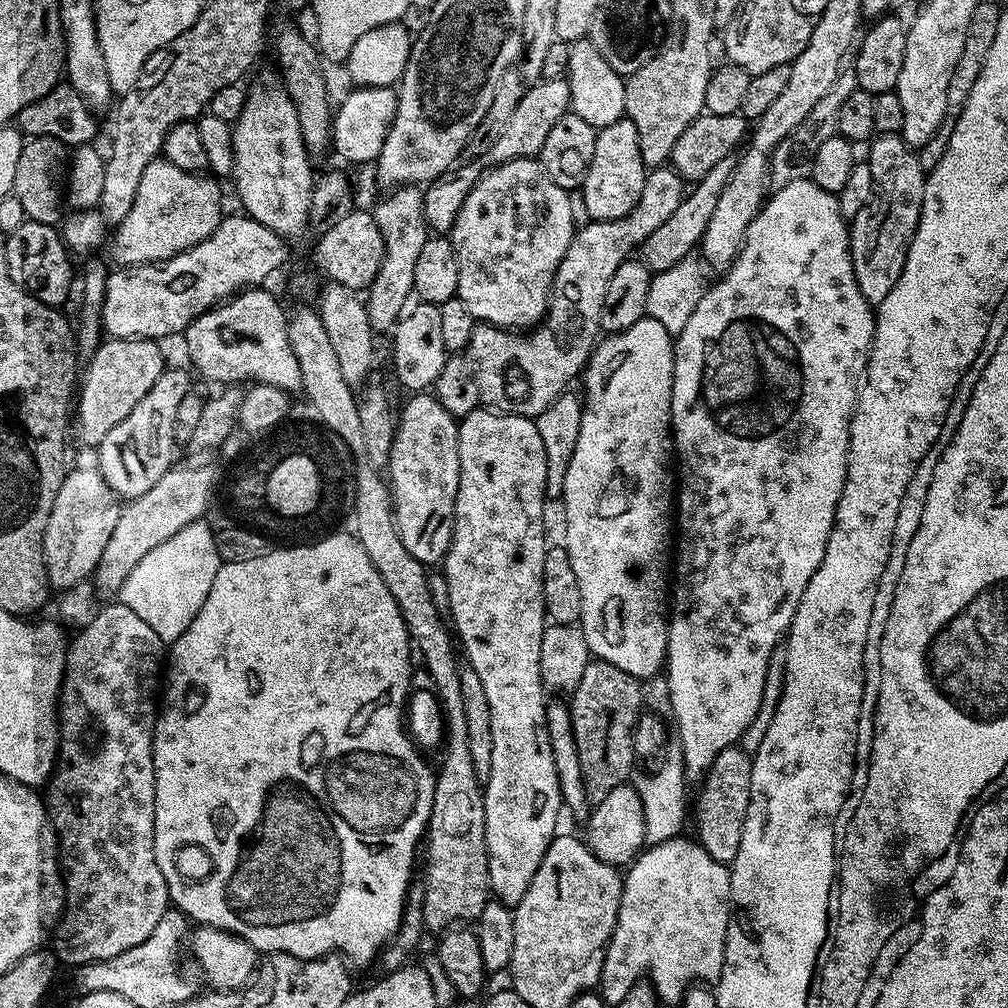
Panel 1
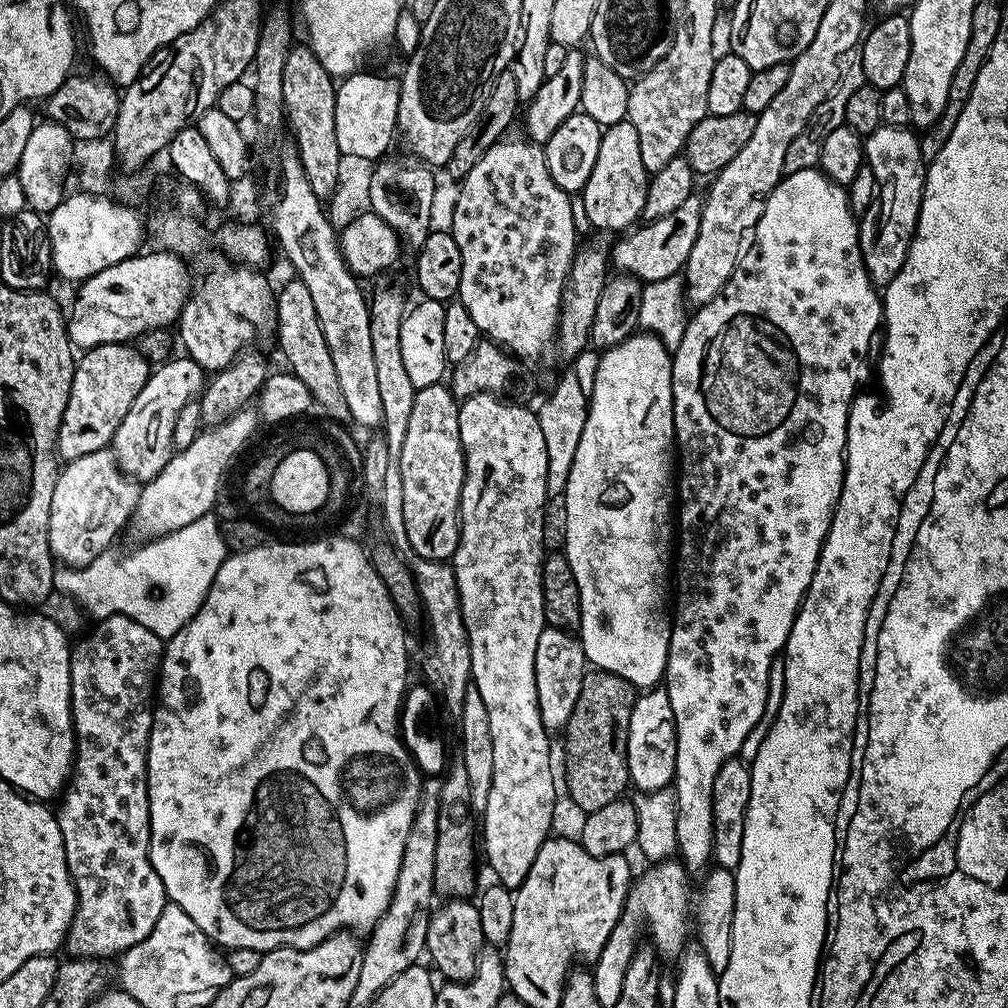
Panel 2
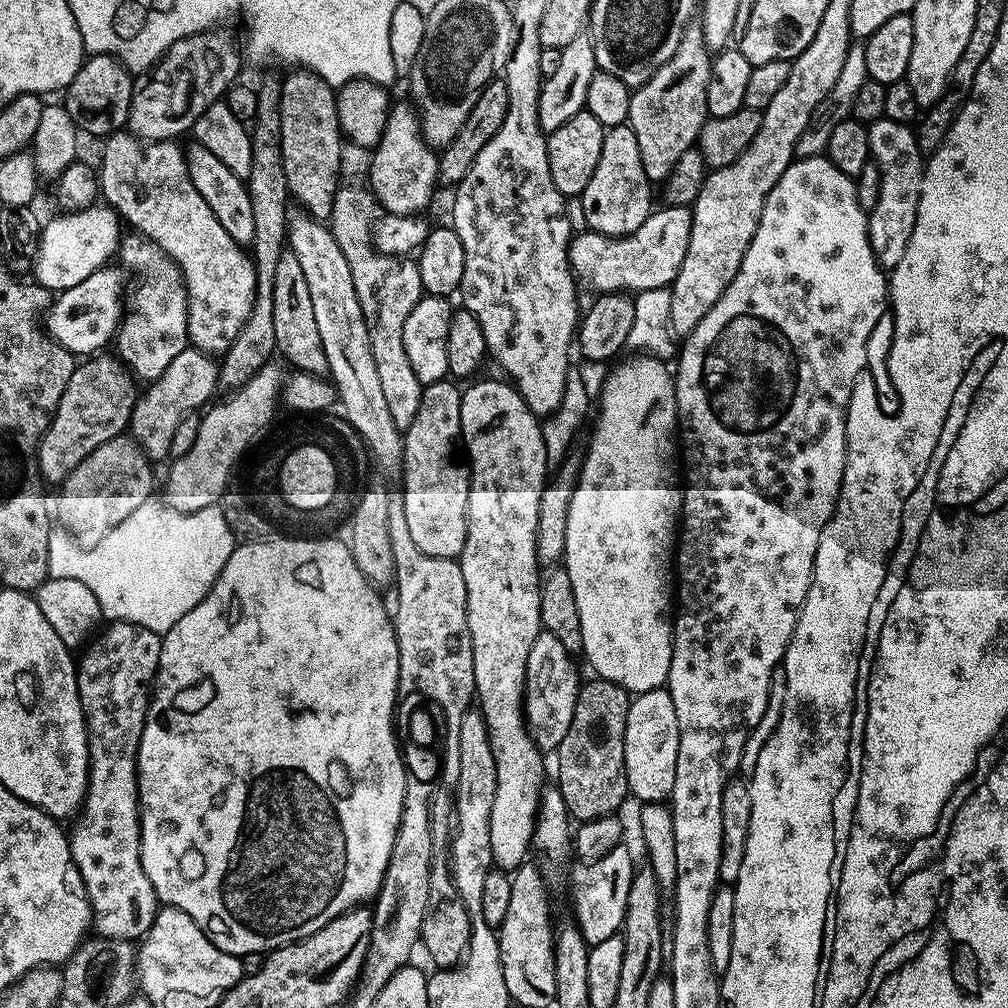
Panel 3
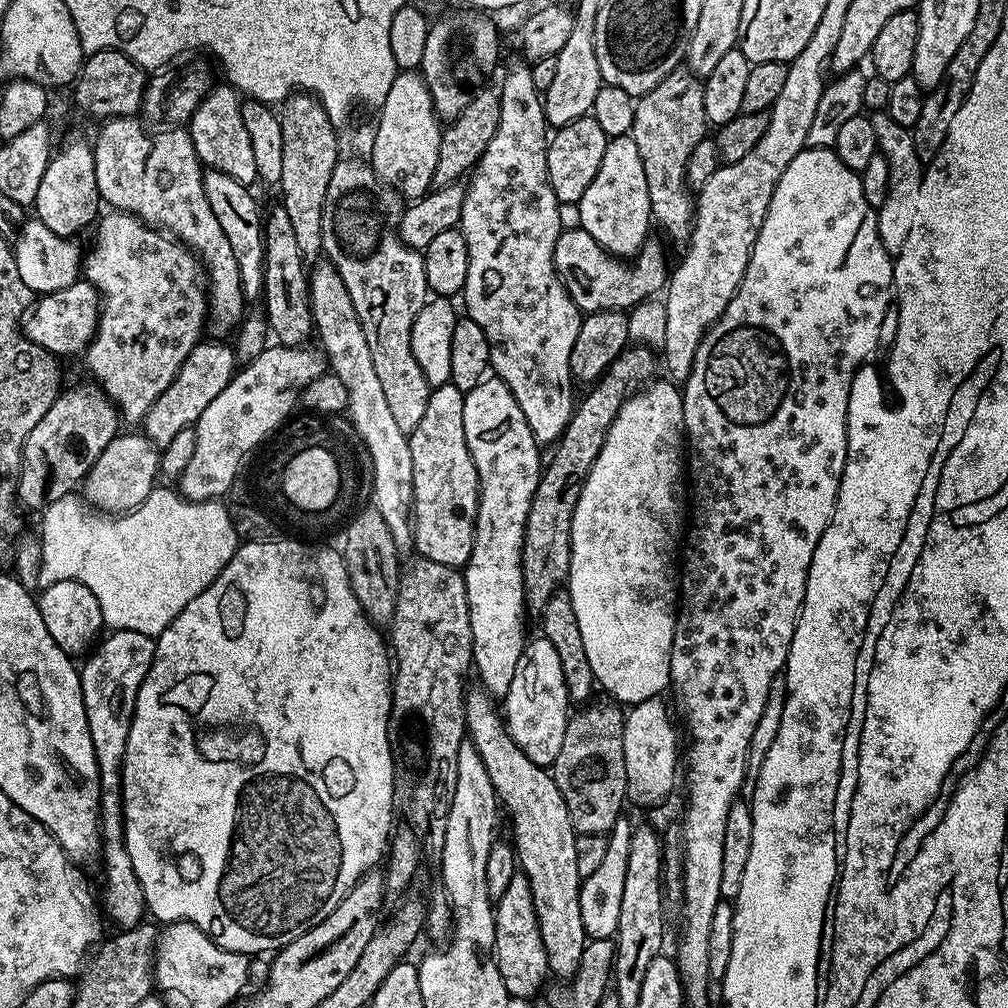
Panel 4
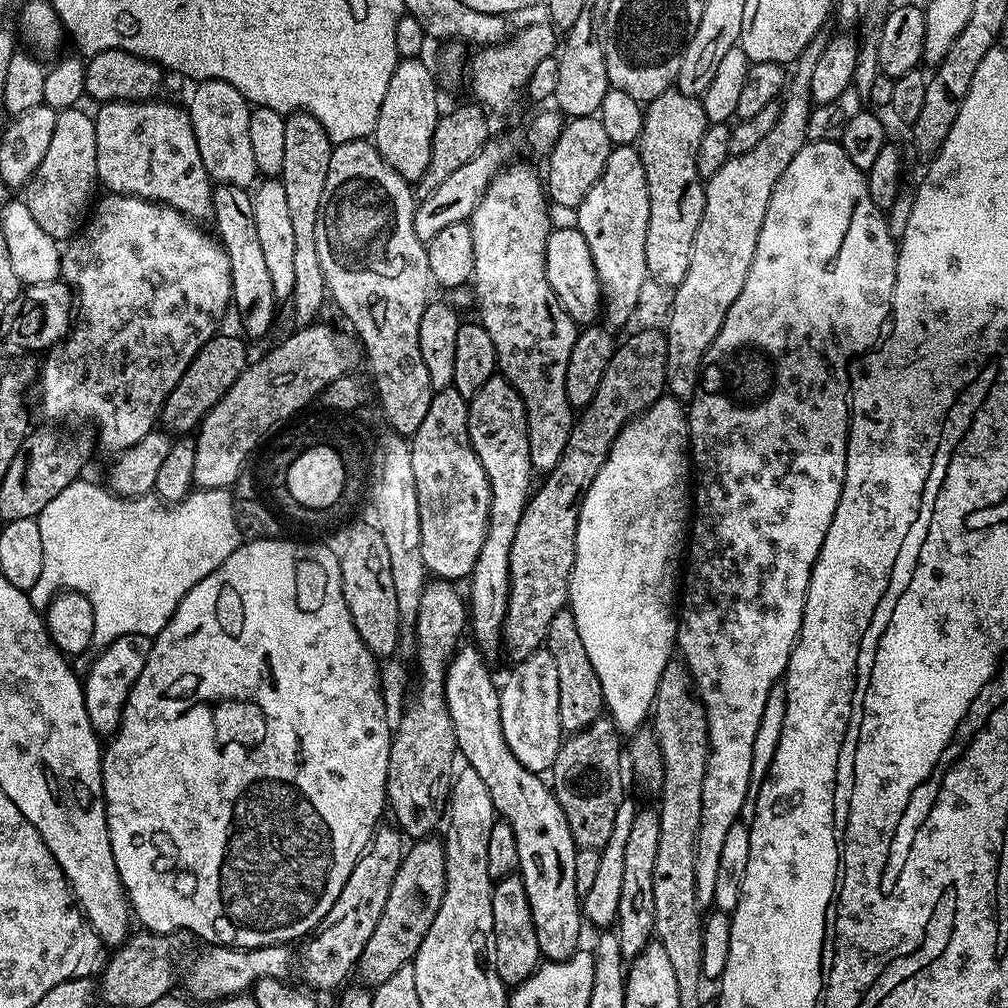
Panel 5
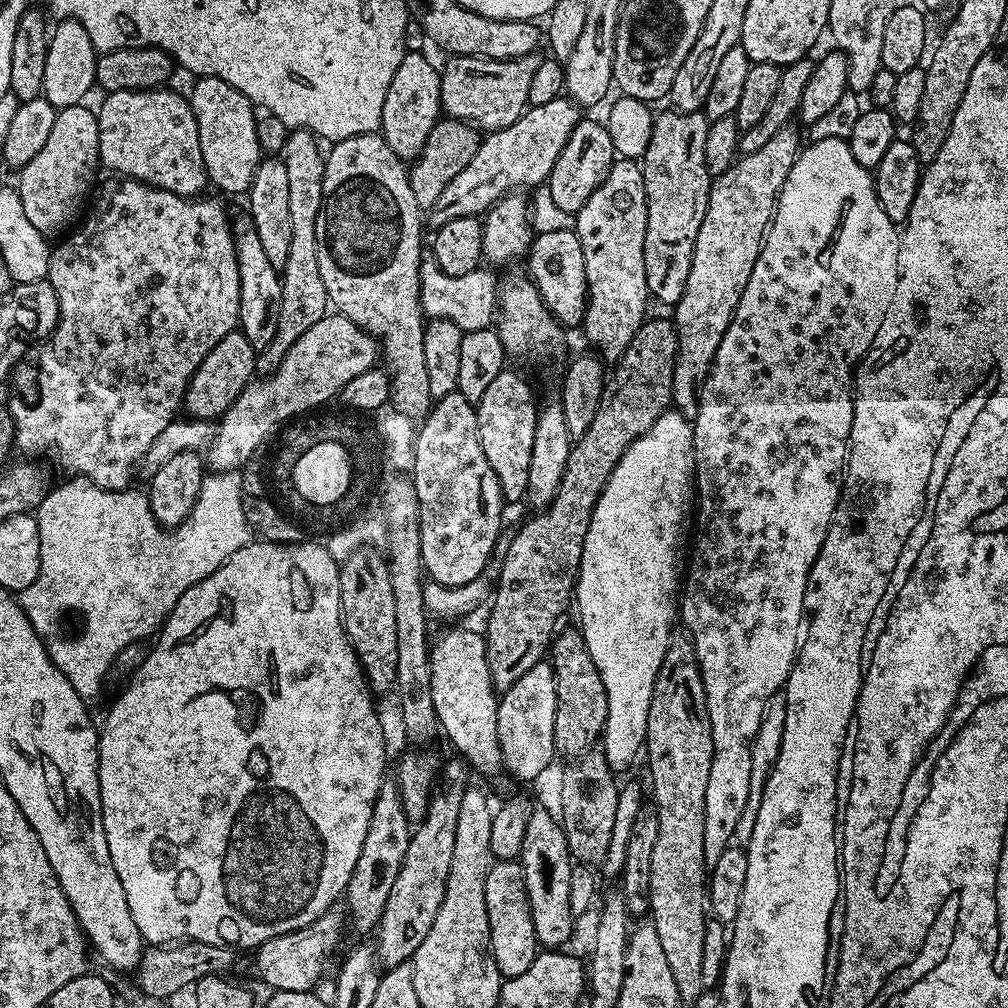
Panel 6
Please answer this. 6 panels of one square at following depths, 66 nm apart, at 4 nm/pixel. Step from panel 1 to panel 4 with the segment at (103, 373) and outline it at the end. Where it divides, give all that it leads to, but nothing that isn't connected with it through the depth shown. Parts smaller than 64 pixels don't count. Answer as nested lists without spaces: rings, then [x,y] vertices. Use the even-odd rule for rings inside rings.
[[[95,382],[65,387],[42,414],[42,422],[30,430],[22,450],[15,499],[28,508],[43,510],[58,498],[73,495],[106,446],[118,435],[122,417],[107,392]]]

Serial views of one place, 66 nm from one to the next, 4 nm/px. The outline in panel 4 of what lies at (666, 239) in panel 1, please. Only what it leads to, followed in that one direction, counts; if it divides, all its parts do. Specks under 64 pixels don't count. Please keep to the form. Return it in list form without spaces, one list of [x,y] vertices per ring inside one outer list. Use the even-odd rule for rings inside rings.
[[[582,227],[561,231],[554,250],[554,262],[562,286],[584,314],[605,312],[611,308],[631,310],[643,300],[655,297],[656,291],[667,285],[670,275],[670,263],[664,257],[664,248],[655,238],[645,240],[630,262],[625,262],[598,246],[598,242],[594,242]]]

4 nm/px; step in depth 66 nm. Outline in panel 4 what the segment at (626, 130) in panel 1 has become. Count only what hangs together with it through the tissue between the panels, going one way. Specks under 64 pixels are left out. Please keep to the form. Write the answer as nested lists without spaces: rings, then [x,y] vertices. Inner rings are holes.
[[[631,135],[611,137],[606,146],[606,154],[602,154],[602,166],[598,166],[598,174],[594,174],[594,182],[586,186],[586,194],[580,199],[581,227],[598,242],[607,252],[617,258],[631,258],[639,252],[644,241],[649,239],[648,224],[653,223],[650,206],[650,190],[646,190],[646,170],[642,170],[642,157],[638,154],[638,146],[634,146]]]

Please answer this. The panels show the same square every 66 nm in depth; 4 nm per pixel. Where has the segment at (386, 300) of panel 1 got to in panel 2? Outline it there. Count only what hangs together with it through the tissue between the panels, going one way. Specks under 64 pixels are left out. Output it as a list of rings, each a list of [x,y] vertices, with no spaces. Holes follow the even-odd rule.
[[[403,154],[404,156],[396,156],[384,158],[375,165],[373,177],[370,181],[370,206],[372,211],[378,214],[378,218],[382,218],[382,222],[386,222],[395,230],[397,236],[405,245],[408,244],[412,250],[419,250],[422,242],[426,242],[429,232],[433,231],[432,224],[432,207],[436,204],[436,180],[432,177],[433,169],[425,164],[422,160],[417,160],[411,154]]]

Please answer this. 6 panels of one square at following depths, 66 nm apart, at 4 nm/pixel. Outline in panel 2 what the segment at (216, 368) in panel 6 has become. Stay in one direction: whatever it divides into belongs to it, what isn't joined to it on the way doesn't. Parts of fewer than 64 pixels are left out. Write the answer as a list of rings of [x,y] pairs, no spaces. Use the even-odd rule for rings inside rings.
[[[180,354],[180,357],[169,358],[159,365],[160,368],[149,375],[146,386],[142,386],[138,398],[134,398],[134,406],[126,413],[126,418],[118,426],[114,434],[110,448],[116,453],[116,461],[124,469],[127,475],[131,476],[137,482],[147,482],[154,479],[166,466],[166,462],[171,458],[174,451],[172,439],[174,438],[174,422],[178,422],[178,414],[182,411],[182,406],[186,406],[192,400],[197,399],[200,393],[204,391],[206,383],[206,373],[198,362],[194,362],[187,354]]]

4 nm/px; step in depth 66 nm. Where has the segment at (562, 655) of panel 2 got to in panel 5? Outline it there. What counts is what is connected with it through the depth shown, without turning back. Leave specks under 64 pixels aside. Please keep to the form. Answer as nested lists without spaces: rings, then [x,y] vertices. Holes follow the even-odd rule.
[[[541,646],[537,652],[532,652],[515,665],[516,668],[508,676],[508,681],[502,684],[500,688],[500,705],[502,706],[502,734],[506,734],[506,746],[510,746],[510,754],[514,754],[514,758],[518,758],[518,762],[522,762],[522,766],[526,766],[526,770],[531,772],[547,773],[552,767],[554,758],[558,758],[558,750],[562,743],[562,733],[560,731],[560,719],[558,718],[558,669],[554,663],[554,654],[548,652],[547,647]]]

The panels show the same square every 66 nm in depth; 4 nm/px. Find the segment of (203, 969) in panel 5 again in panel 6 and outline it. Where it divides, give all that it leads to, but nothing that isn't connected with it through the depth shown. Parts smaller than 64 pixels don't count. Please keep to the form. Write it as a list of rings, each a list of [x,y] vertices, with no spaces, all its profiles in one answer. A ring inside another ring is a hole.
[[[333,906],[324,911],[319,918],[306,927],[286,934],[276,935],[259,945],[254,956],[254,970],[262,981],[266,982],[273,991],[308,991],[322,976],[326,962],[333,954],[340,932],[345,924],[345,911]]]

